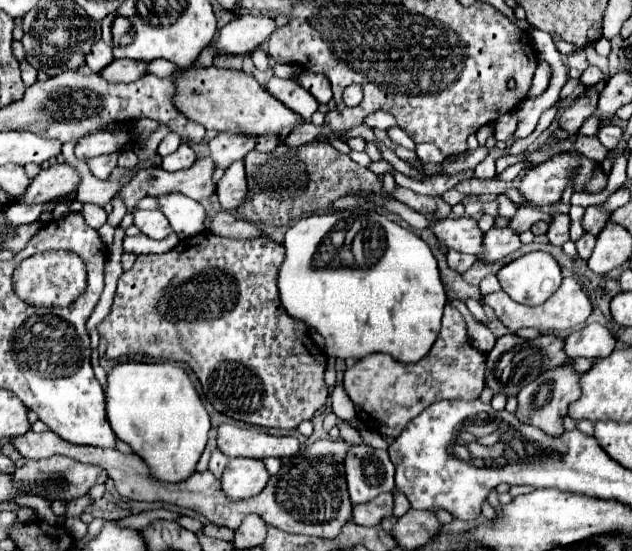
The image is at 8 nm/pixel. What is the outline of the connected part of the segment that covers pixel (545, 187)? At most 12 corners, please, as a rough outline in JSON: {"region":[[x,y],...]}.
{"region":[[568,153],[528,169],[518,191],[526,203],[560,201],[566,183],[582,191],[594,161]]}

